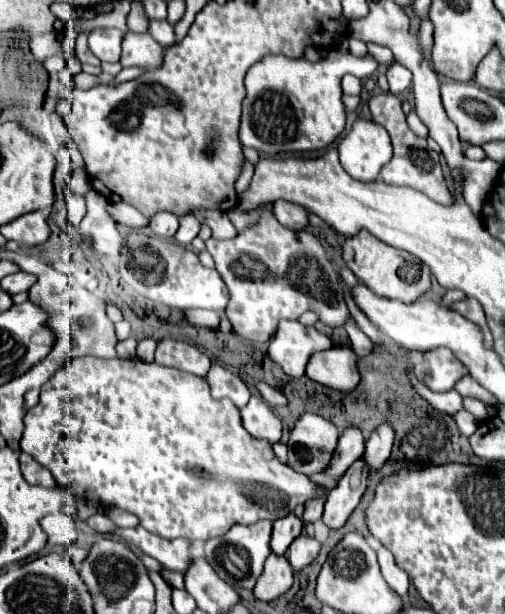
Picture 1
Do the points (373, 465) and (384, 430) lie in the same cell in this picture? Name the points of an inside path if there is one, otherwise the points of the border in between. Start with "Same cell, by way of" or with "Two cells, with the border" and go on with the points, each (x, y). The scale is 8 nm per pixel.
Same cell, by way of (381, 454)

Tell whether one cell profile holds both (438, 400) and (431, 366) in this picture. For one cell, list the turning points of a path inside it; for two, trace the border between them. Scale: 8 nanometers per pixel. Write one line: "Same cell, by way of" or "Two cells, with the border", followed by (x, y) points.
Two cells, with the border (412, 364), (415, 376), (420, 381), (422, 381), (422, 383), (425, 383), (432, 391), (448, 392), (454, 388)

